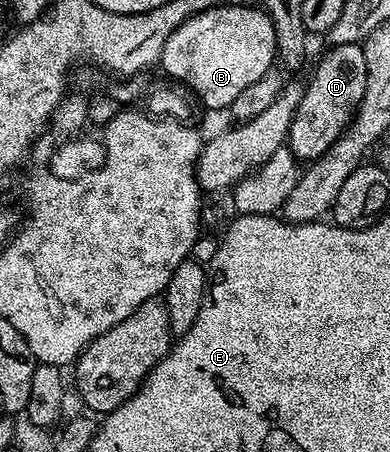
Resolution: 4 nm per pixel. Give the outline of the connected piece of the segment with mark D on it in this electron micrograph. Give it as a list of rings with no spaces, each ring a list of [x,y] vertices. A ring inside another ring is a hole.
[[[333,45],[327,50],[329,53],[316,65],[312,78],[307,78],[302,95],[302,103],[296,108],[292,116],[292,126],[288,132],[286,142],[293,155],[301,162],[311,163],[323,156],[334,144],[344,130],[352,123],[356,110],[362,103],[362,95],[366,95],[366,55],[360,45]]]

